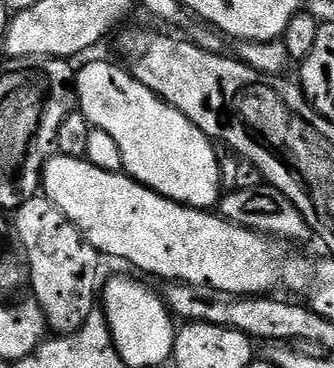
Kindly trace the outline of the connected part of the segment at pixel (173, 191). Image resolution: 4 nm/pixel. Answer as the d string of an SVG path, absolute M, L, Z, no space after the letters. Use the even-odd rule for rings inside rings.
M94 61L91 65L86 65L83 69L79 68L76 73L76 92L78 94L77 108L88 118L91 126L95 130L98 129L102 133L107 133L108 136L114 140L114 145L118 148L118 153L122 156L121 168L125 170L129 176L133 177L135 181L139 181L141 185L147 185L152 191L156 191L160 195L164 195L173 201L179 201L182 205L190 205L193 209L205 209L207 211L213 210L219 204L220 198L224 192L222 187L222 172L218 166L219 154L214 153L216 149L215 142L210 138L205 137L191 121L184 115L180 115L180 111L176 111L167 101L161 101L152 91L148 91L148 87L144 87L144 83L140 83L134 78L133 72L121 69L118 65L109 65L106 61Z

